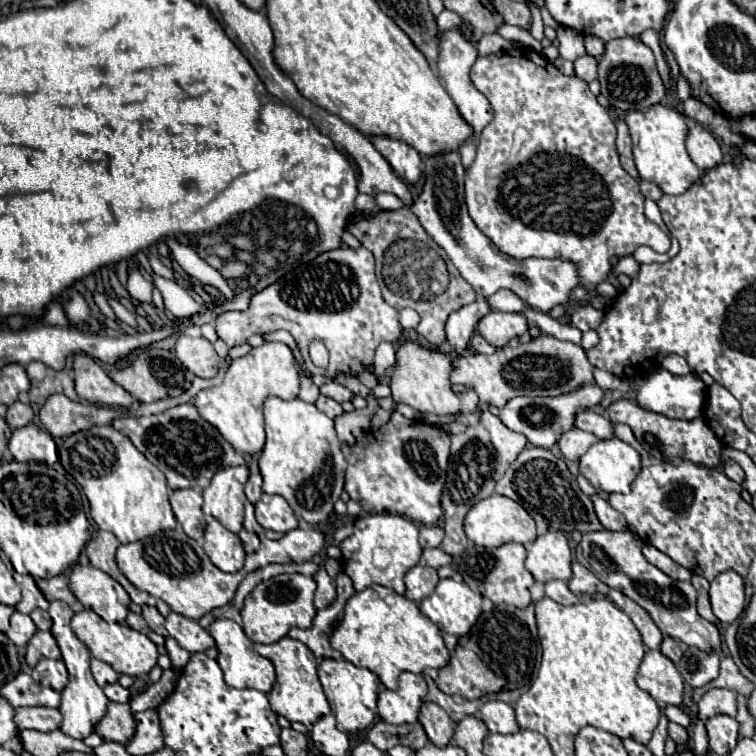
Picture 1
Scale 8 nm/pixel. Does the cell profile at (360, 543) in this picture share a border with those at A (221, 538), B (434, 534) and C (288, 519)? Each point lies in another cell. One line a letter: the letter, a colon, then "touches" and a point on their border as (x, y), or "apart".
A: apart
B: touches (418, 538)
C: apart

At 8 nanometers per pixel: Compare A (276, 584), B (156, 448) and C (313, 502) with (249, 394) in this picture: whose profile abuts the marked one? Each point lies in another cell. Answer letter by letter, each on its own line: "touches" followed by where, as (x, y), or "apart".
A: apart
B: touches (218, 430)
C: touches (263, 417)

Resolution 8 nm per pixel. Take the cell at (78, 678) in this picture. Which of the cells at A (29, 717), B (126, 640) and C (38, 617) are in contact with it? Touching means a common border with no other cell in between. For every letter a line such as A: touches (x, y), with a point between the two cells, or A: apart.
A: touches (61, 717)
B: touches (78, 637)
C: touches (51, 619)

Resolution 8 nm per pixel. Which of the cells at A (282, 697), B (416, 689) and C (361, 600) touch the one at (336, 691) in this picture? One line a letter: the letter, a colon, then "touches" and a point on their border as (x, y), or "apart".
A: touches (321, 685)
B: touches (376, 702)
C: touches (366, 668)

